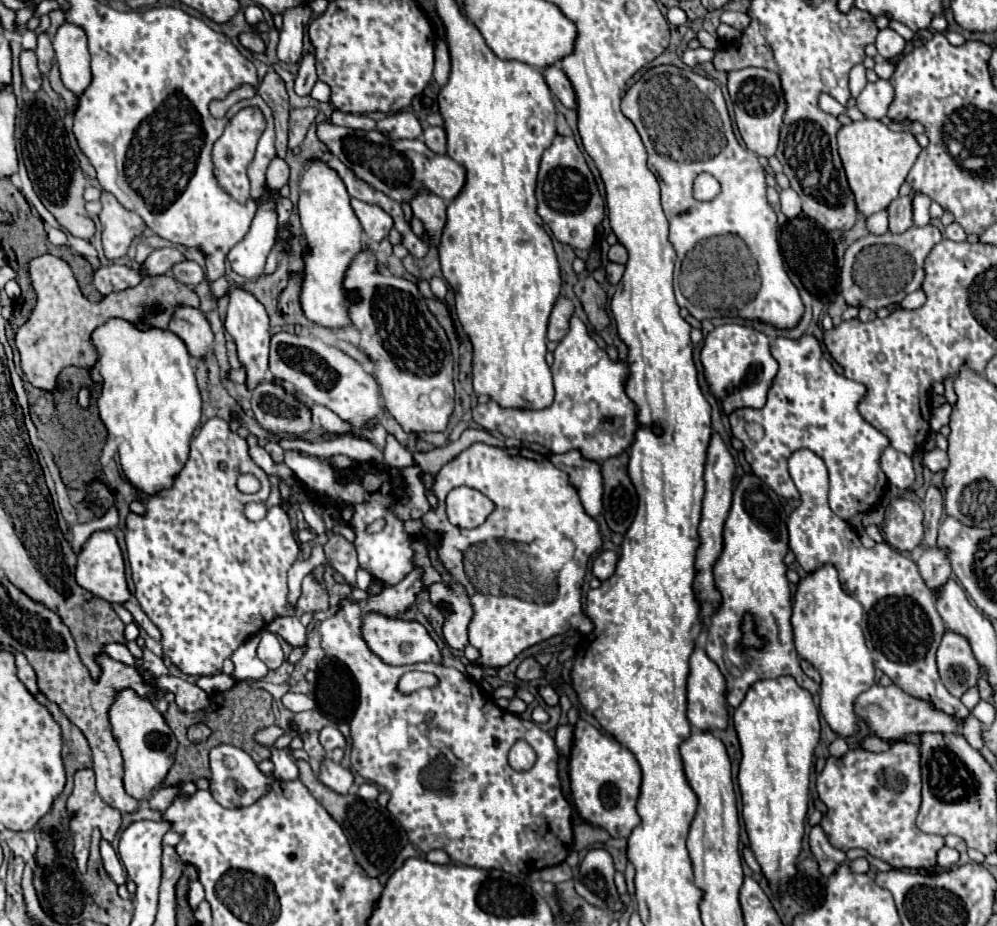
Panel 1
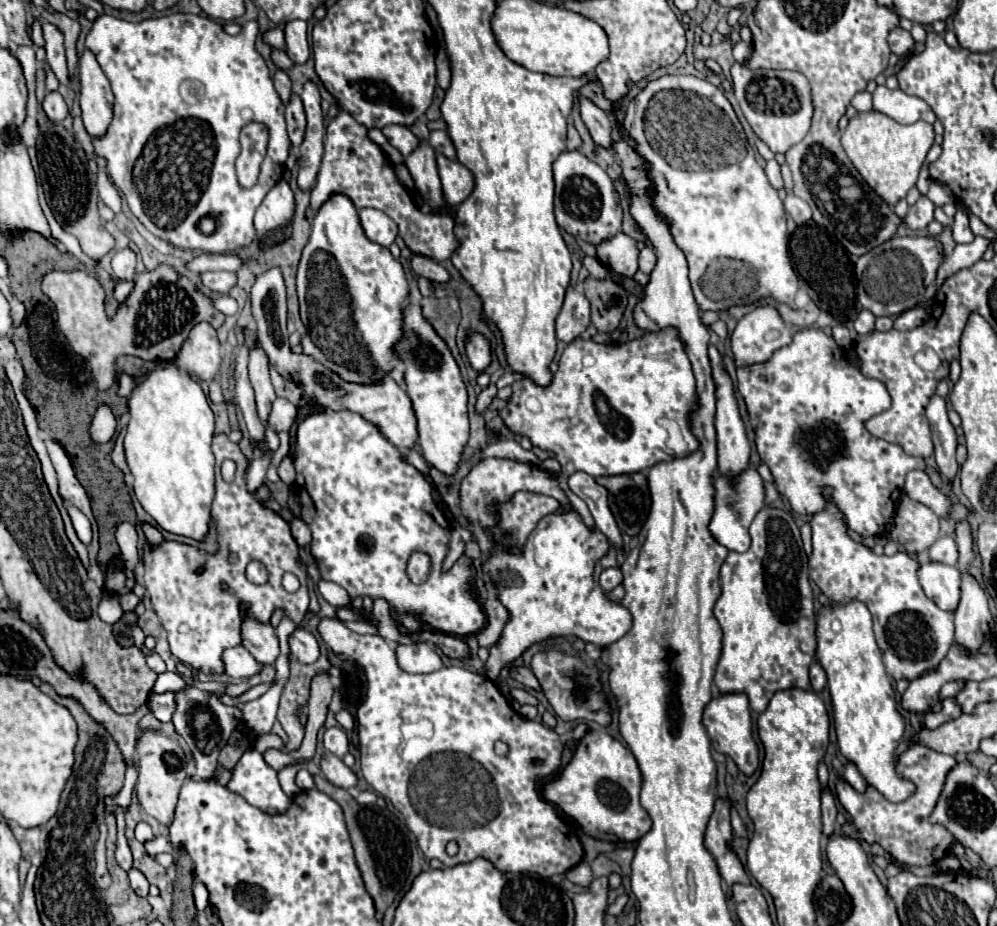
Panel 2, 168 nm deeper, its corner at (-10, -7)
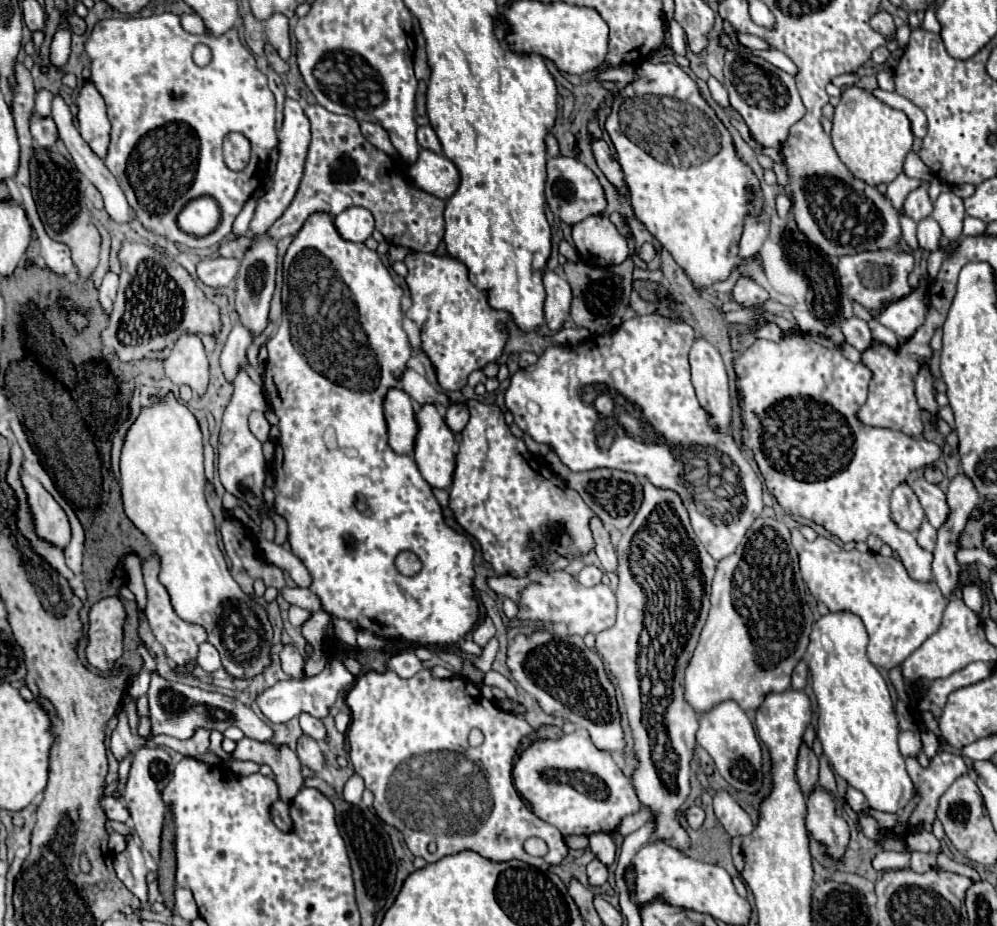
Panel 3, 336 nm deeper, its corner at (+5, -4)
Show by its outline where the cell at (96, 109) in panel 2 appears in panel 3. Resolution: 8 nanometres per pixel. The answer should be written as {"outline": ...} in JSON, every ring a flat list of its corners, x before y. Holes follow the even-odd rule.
{"outline":[[83,80,83,86,77,94,77,122,79,122,79,134,83,140,91,146,91,150,97,156,105,156,105,150,109,146,109,120,105,114,105,102,95,88,91,80]]}

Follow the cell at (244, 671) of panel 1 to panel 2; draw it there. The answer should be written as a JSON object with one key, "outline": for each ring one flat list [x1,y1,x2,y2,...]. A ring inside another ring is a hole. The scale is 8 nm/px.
{"outline":[[242,645,232,647,232,649,224,649,222,661,224,661,224,673,232,679,252,677,262,669,262,665]]}

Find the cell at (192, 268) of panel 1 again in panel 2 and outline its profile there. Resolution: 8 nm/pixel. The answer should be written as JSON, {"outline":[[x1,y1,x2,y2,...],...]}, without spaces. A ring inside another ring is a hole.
{"outline":[[214,271,214,273,202,273,202,283,218,293,228,293,236,285,236,273,230,271]]}

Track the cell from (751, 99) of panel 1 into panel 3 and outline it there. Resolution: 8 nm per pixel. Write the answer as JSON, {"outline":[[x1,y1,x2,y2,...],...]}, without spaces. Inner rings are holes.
{"outline":[[725,52,725,80,731,106,743,116,753,138,761,146,781,148,789,128,805,116,805,106,795,86,795,78,773,64,739,52]]}

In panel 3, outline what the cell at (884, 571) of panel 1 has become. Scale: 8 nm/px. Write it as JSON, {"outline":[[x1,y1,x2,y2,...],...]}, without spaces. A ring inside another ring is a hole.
{"outline":[[791,532,791,542,799,554,801,576,813,598,823,602,831,612,851,610,863,620,869,634,867,656,871,664,885,670,897,668,925,638,937,632,949,600,935,582,913,582,895,556,863,554,859,550,847,552,823,536,809,542,801,532]]}

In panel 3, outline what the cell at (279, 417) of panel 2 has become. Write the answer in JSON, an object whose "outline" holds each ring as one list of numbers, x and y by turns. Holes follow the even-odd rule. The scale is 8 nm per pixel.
{"outline":[[253,412,253,414,249,416,249,424,251,424,253,434,255,434,255,436,259,436,259,440,261,440,262,443,269,440,271,425,267,418,265,418,265,414,263,414,263,412]]}

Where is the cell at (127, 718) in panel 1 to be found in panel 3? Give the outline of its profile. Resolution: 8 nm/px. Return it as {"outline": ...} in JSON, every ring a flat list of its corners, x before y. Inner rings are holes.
{"outline":[[141,746,131,756,131,770,129,770,127,786,125,786,125,792,123,792,123,800,129,808,129,814,131,814,133,824,135,824,135,832,141,838,143,848,153,858,159,858,161,826,163,826,163,820,165,820,165,804,161,800,161,790,167,786,169,778,173,778,173,768,175,768,175,764,173,764,171,756,161,746,157,746,157,748]]}

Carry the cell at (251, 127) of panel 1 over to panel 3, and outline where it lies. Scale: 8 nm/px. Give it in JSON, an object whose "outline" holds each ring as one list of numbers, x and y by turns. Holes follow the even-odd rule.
{"outline":[[231,132,225,142,223,142,223,156,225,156,225,164,231,170,243,170,249,162,249,140,243,134]]}

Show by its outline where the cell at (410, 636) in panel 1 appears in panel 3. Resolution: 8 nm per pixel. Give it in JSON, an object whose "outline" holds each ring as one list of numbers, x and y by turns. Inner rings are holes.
{"outline":[[403,650,403,652,391,654,391,658,387,660,387,666,393,672,397,672,401,678,411,678,413,674,417,674,423,668,421,660,411,650]]}

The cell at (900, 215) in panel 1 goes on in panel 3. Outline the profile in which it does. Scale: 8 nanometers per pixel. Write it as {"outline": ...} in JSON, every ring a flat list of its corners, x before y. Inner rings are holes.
{"outline":[[919,186,917,190,913,190,907,198,905,198,905,204,903,204,903,210,909,218,913,218,915,222,927,218,933,210,933,204,927,200,927,188,925,186]]}

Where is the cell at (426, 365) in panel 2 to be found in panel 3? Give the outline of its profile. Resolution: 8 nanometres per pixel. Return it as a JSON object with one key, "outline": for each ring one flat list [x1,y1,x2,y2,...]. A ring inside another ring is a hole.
{"outline":[[431,402,421,404,419,410,415,412,415,418,419,426,419,432,415,436,415,450,413,450,417,468,433,488,449,488,451,476,455,470,455,436,447,426,445,416,437,404,431,404]]}

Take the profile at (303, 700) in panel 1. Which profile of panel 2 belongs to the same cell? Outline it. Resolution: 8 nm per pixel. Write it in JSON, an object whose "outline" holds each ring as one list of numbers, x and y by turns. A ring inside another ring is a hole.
{"outline":[[343,709,335,714,335,719,338,724,345,730,353,730,355,727,355,720,350,712,346,709]]}

